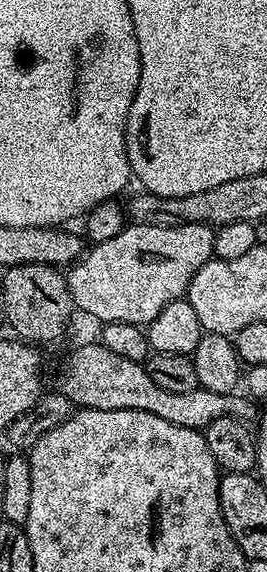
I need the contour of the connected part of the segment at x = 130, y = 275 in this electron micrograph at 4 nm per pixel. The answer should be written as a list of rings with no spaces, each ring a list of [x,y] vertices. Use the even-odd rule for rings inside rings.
[[[127,224],[113,239],[94,243],[78,262],[71,263],[69,269],[66,271],[65,277],[67,280],[67,287],[71,293],[71,300],[75,303],[76,311],[82,312],[82,310],[84,310],[89,317],[96,318],[96,323],[99,324],[105,322],[124,322],[125,324],[133,324],[134,326],[146,328],[153,320],[157,320],[161,308],[165,308],[169,304],[180,301],[180,299],[186,295],[189,284],[193,280],[195,273],[214,257],[215,230],[205,224],[185,224],[177,228],[153,228],[149,224]]]

